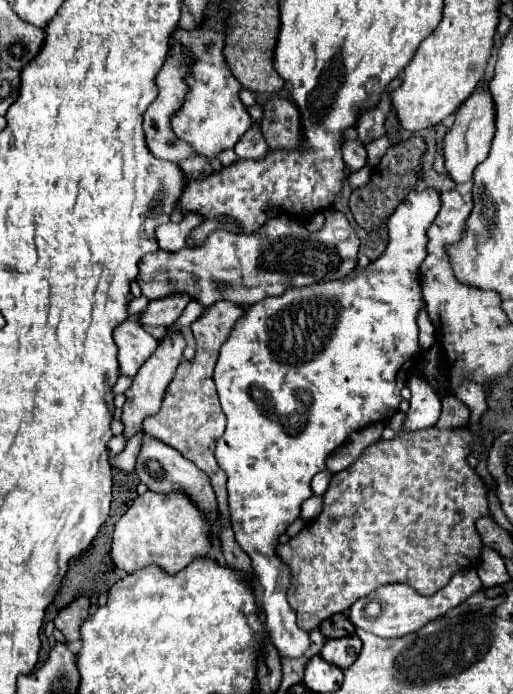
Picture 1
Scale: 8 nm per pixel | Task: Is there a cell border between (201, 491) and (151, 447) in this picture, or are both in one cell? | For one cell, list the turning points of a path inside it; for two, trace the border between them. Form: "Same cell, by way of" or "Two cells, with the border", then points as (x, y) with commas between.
Same cell, by way of (177, 473)

